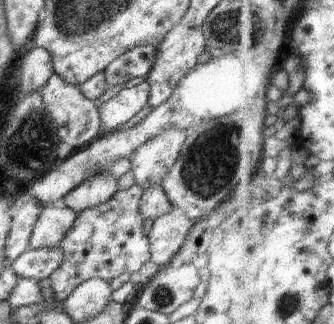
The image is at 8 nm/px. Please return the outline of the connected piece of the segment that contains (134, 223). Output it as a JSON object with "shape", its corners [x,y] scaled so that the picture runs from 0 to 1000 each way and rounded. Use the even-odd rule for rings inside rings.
{"shape":[[[398,571],[377,586],[353,586],[329,617],[290,639],[243,654],[225,679],[219,701],[198,719],[198,728],[180,744],[177,762],[189,778],[186,809],[174,827],[147,852],[150,877],[156,880],[159,929],[192,932],[210,904],[237,877],[246,877],[257,861],[296,858],[329,870],[347,852],[383,840],[383,846],[407,846],[452,802],[446,781],[446,735],[431,722],[431,673],[416,651],[422,633],[422,605],[428,580],[413,571]]]}

